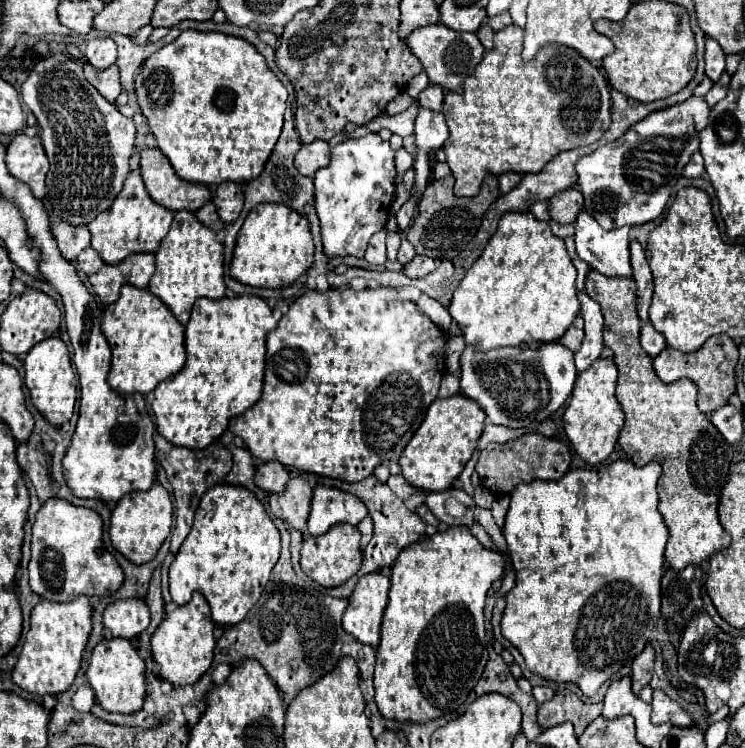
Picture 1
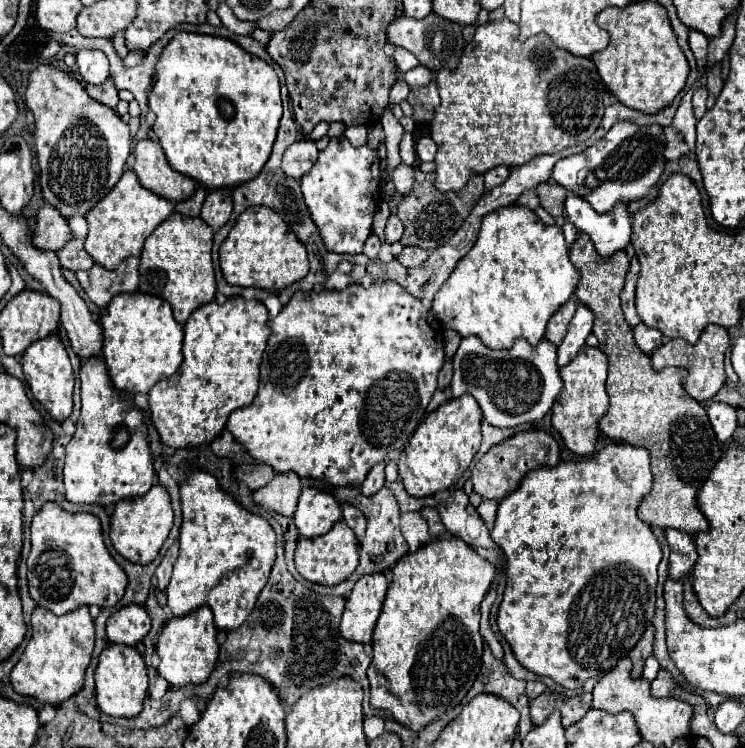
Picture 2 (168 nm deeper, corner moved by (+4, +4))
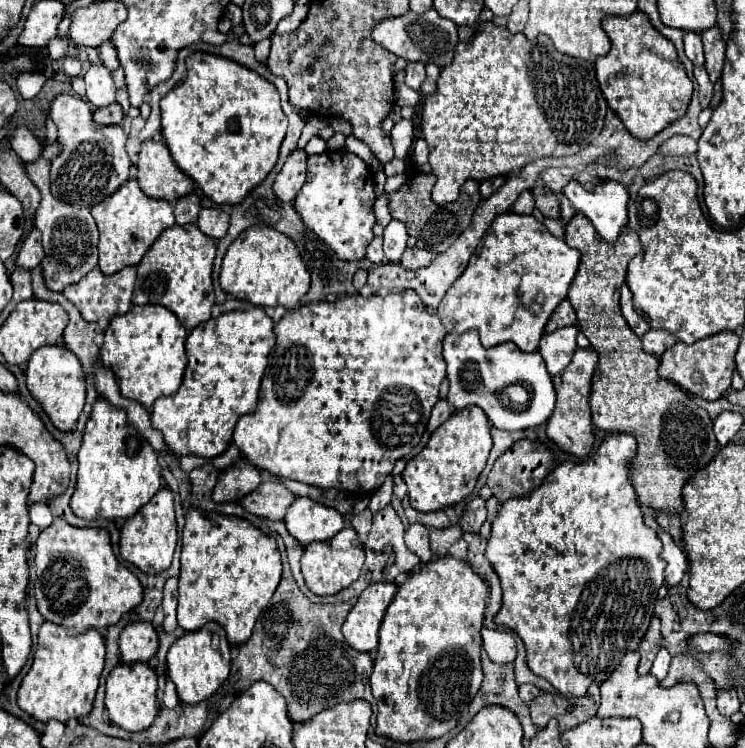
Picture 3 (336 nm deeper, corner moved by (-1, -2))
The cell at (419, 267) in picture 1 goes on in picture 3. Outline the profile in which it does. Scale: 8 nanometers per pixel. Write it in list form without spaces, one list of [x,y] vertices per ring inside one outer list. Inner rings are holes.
[[[406,248],[406,252],[402,254],[400,266],[406,270],[418,270],[418,268],[426,268],[430,266],[430,262],[434,260],[434,256],[426,250],[420,248]]]

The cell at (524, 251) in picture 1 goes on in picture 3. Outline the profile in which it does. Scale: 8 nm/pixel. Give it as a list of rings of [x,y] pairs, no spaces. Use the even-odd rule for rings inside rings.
[[[500,214],[486,230],[464,274],[442,298],[436,310],[438,318],[446,332],[452,334],[478,330],[486,348],[514,342],[524,352],[536,352],[544,326],[558,302],[568,296],[578,266],[578,250],[552,236],[534,216]]]

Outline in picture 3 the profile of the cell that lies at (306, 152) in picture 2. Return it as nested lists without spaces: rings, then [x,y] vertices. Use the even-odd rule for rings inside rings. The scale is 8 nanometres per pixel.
[[[294,150],[288,158],[284,168],[274,180],[274,194],[282,202],[290,202],[296,198],[298,190],[302,188],[306,180],[306,168],[308,168],[308,154],[304,150]]]

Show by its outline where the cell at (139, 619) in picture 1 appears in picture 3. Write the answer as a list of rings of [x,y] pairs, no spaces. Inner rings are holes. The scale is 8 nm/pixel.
[[[132,622],[118,638],[124,662],[148,662],[158,650],[158,634],[152,622]]]

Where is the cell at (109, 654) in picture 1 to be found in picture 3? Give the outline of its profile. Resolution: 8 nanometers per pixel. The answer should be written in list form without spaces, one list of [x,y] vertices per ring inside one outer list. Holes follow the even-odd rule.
[[[120,662],[108,676],[106,680],[106,710],[110,720],[128,730],[128,732],[140,732],[146,730],[156,714],[158,714],[158,702],[156,702],[156,674],[148,664],[142,662],[134,662],[134,664],[126,664]]]

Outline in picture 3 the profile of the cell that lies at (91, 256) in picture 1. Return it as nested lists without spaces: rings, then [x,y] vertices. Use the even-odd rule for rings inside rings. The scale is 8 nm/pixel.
[[[40,156],[36,162],[28,164],[28,176],[30,180],[38,186],[42,194],[40,208],[36,212],[36,228],[42,232],[42,244],[46,258],[42,260],[42,270],[44,278],[50,290],[64,290],[66,286],[82,280],[92,268],[98,266],[98,256],[96,256],[96,242],[98,242],[98,230],[96,222],[90,214],[88,208],[74,208],[74,206],[64,206],[50,194],[50,184],[48,184],[48,162],[44,156]]]

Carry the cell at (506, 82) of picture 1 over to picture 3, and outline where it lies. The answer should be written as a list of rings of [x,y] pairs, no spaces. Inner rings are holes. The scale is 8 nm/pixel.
[[[482,22],[478,34],[468,40],[468,42],[458,42],[456,50],[454,50],[454,60],[450,66],[442,68],[440,78],[438,78],[438,90],[436,94],[432,94],[430,98],[424,100],[422,104],[422,138],[428,142],[430,146],[430,166],[434,176],[438,178],[434,188],[432,188],[432,200],[436,204],[446,204],[446,202],[454,202],[458,198],[458,190],[466,180],[486,180],[492,176],[506,176],[514,170],[520,170],[522,166],[544,158],[544,156],[570,156],[580,152],[584,146],[588,146],[604,128],[604,118],[608,112],[608,104],[606,98],[598,86],[596,80],[596,72],[592,64],[584,64],[580,62],[580,58],[570,58],[560,54],[552,40],[548,36],[538,36],[536,40],[528,40],[524,34],[512,34],[510,30],[502,28],[502,26],[494,26],[492,22]]]

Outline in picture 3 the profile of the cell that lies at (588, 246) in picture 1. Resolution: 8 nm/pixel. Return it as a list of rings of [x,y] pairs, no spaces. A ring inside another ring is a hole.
[[[604,180],[596,190],[586,190],[578,182],[570,182],[564,188],[564,196],[570,200],[574,212],[584,214],[596,228],[598,236],[616,244],[622,230],[628,226],[628,192],[620,182]]]

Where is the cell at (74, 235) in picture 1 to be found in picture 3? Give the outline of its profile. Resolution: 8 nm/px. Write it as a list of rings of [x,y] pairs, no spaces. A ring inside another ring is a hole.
[[[32,228],[32,232],[28,234],[28,238],[22,244],[22,250],[18,254],[18,266],[22,268],[36,268],[40,266],[44,258],[44,250],[42,250],[42,234],[38,234],[38,228]]]

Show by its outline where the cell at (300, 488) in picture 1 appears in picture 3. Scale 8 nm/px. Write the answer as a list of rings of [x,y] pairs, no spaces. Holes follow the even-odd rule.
[[[266,480],[266,482],[262,482],[258,486],[258,490],[250,492],[242,500],[242,506],[250,514],[256,514],[256,516],[262,516],[262,518],[268,518],[268,520],[282,522],[284,516],[286,516],[286,510],[292,506],[294,500],[296,500],[296,496],[288,488],[284,488],[278,482]]]

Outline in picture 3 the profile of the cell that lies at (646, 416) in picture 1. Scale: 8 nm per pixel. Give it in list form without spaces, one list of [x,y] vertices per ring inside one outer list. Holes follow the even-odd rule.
[[[576,214],[566,226],[564,240],[582,254],[568,300],[576,310],[580,330],[600,354],[598,374],[594,376],[590,396],[592,422],[600,430],[632,434],[638,440],[638,458],[634,460],[634,470],[630,474],[638,502],[656,512],[682,514],[684,484],[712,462],[720,446],[714,438],[712,420],[706,410],[676,384],[658,376],[658,358],[642,350],[640,338],[622,318],[618,302],[620,286],[626,280],[630,260],[642,250],[640,240],[626,228],[618,242],[610,246],[598,238],[592,222],[582,214]]]

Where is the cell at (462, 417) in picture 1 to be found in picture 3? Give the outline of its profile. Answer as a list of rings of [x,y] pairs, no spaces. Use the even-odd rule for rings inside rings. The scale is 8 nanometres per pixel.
[[[478,406],[456,410],[432,432],[426,448],[408,460],[406,470],[402,472],[412,508],[420,512],[434,512],[464,500],[474,490],[474,484],[486,466],[490,448],[492,438],[486,414]]]

